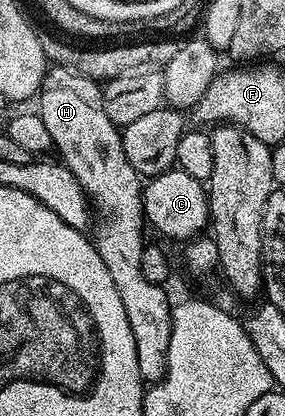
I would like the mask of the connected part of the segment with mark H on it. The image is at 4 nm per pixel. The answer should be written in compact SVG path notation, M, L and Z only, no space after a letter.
M51 65L36 95L36 112L44 120L44 128L54 141L57 157L69 168L72 176L86 189L96 211L98 238L96 245L104 268L112 275L112 284L120 292L128 324L136 340L136 360L140 364L143 383L159 382L166 371L168 340L172 336L172 301L166 295L165 285L148 280L142 267L142 191L144 178L128 164L124 152L122 131L108 120L102 103L102 86L88 76L67 66Z

